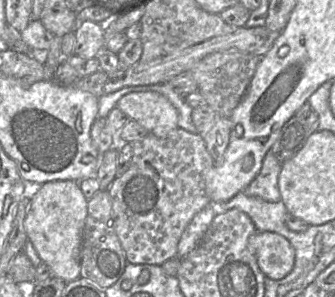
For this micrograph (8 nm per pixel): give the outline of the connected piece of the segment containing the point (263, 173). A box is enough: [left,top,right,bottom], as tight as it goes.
[244,150,282,202]

